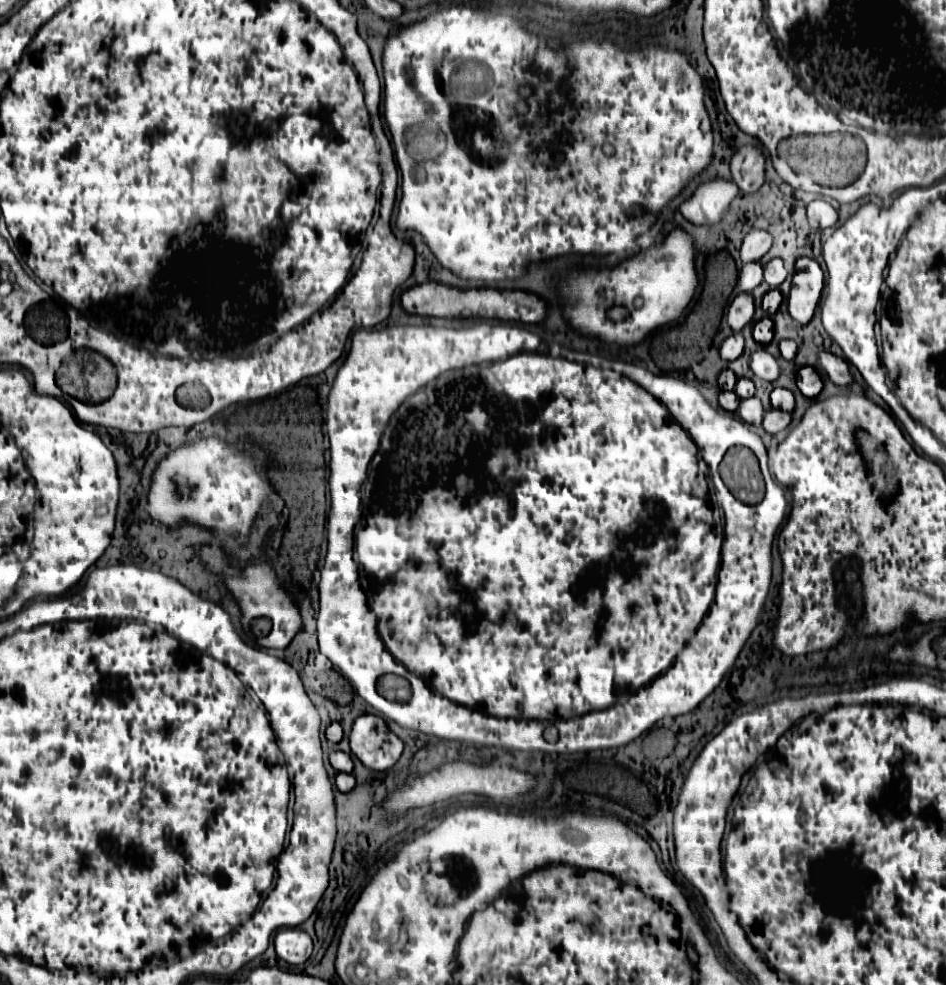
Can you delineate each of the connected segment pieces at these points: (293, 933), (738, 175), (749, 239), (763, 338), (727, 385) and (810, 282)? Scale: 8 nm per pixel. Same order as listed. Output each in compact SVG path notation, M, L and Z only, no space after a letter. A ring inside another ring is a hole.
M279 929L275 935L275 951L283 961L301 965L311 957L313 941L301 929Z
M741 147L731 159L731 175L743 193L755 193L765 181L765 157L753 147Z
M755 229L745 237L745 241L741 245L741 251L739 251L741 253L741 261L743 263L759 261L769 251L769 247L771 247L771 235L767 231Z
M763 317L759 323L755 323L752 329L752 335L757 343L767 345L773 339L773 321L769 317Z
M725 367L725 369L719 373L719 387L721 387L723 391L733 391L735 381L737 381L737 377L735 377L735 373L733 373L731 369Z
M813 261L811 267L807 267L807 271L799 269L793 275L793 285L789 293L789 315L797 323L805 325L811 321L821 297L821 289L823 289L823 273L815 269Z

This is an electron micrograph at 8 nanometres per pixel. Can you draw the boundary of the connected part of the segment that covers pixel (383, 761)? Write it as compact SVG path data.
M377 715L357 717L349 741L351 751L373 771L391 769L403 751L403 741Z

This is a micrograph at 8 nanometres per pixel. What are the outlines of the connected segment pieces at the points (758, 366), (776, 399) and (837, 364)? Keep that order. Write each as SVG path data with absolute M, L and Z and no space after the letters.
M759 349L751 355L751 369L757 377L765 381L775 381L779 377L779 365L773 355L769 355L765 349Z
M781 387L773 389L773 393L771 393L771 405L773 405L775 409L793 411L793 407L795 407L793 393L791 393L791 391L787 391L787 389L781 389Z
M823 351L823 353L819 353L819 363L827 371L827 375L831 377L833 383L837 383L837 385L849 385L851 383L851 373L849 373L845 359L839 359L837 355Z

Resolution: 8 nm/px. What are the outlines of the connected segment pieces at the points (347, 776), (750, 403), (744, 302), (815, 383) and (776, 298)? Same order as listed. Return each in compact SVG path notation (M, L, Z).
M337 773L335 785L339 791L351 791L355 787L355 777L351 773Z
M757 397L741 399L739 409L737 409L737 415L739 415L745 423L759 427L759 425L761 425L761 419L763 419L763 407L761 407L761 401L759 401Z
M739 293L733 301L731 301L731 305L729 305L729 309L727 309L727 323L729 323L729 327L735 331L735 333L739 333L751 319L753 319L753 297L751 297L751 293L747 295L747 293Z
M801 367L797 371L797 387L805 397L815 399L823 389L823 381L813 367Z
M771 289L765 297L763 297L763 309L771 315L771 313L775 313L777 309L779 309L779 305L781 305L781 293L777 291L777 289Z

